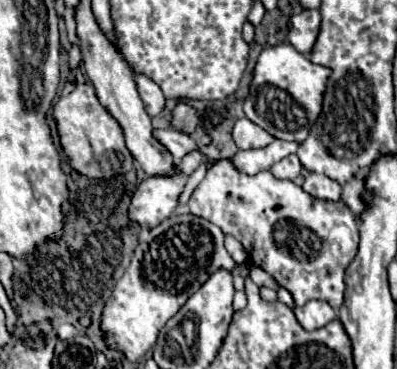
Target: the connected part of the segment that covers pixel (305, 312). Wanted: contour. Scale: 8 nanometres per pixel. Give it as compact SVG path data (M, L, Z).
M279 288L277 290L277 296L279 296L279 302L287 304L293 312L295 312L295 318L299 320L299 324L305 328L305 330L319 330L323 326L327 326L333 318L335 318L335 310L327 304L327 302L321 302L321 300L311 300L307 302L305 306L297 306L291 298L291 294L285 290L285 288Z

